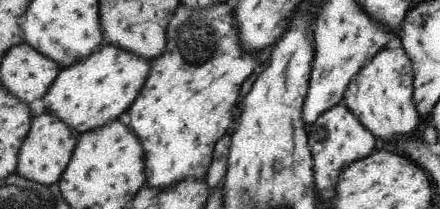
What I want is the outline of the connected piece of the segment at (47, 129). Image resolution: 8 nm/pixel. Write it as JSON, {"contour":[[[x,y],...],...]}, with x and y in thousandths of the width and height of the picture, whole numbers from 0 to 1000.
{"contour":[[[105,536],[91,555],[77,555],[73,622],[59,651],[45,746],[41,746],[36,833],[45,833],[59,861],[73,861],[82,880],[95,880],[95,890],[114,890],[114,880],[132,871],[141,852],[141,833],[150,823],[150,794],[159,785],[177,660],[182,651],[168,622],[159,622],[159,603],[150,584],[141,584],[132,555],[105,545]]]}

